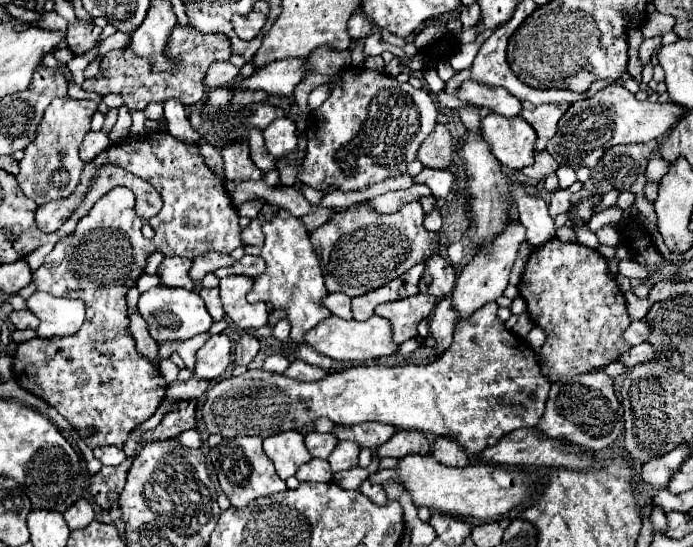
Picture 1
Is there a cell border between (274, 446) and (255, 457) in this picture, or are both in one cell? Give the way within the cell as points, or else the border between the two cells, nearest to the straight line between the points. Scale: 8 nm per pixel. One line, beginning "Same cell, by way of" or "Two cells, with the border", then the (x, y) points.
Two cells, with the border (263, 440), (264, 451), (271, 464), (275, 467), (275, 472), (280, 479), (286, 482)

